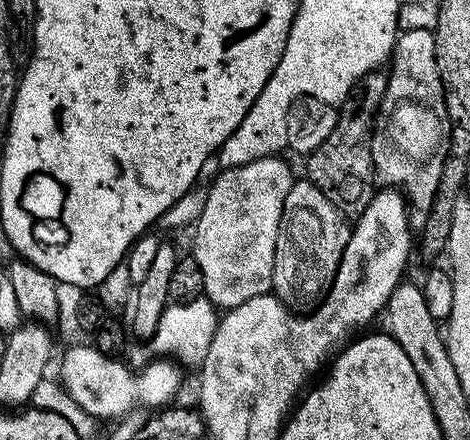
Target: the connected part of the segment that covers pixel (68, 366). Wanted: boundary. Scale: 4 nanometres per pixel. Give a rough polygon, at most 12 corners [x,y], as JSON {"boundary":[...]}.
{"boundary":[[94,344],[75,345],[58,376],[91,417],[163,407],[180,366],[155,359],[130,373]]}

